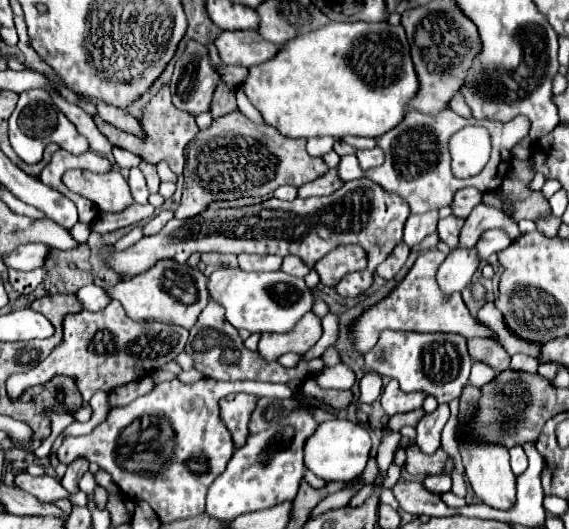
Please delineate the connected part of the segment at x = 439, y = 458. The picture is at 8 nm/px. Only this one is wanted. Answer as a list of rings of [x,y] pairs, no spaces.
[[[415,444],[405,448],[405,470],[417,478],[425,478],[429,474],[441,474],[447,462],[447,452],[443,448],[439,448],[433,456],[425,456],[425,452],[417,450]]]

